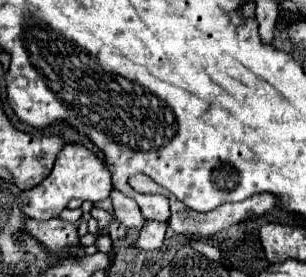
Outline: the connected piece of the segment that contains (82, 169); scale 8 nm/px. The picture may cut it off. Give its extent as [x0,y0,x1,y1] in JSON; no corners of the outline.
[19,144,111,222]

